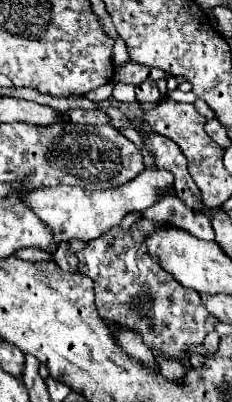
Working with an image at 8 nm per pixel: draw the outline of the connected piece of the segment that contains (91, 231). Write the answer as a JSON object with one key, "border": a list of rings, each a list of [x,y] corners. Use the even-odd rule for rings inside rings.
{"border":[[[146,168],[132,184],[112,190],[84,190],[80,186],[52,186],[18,192],[18,198],[52,230],[56,244],[72,240],[92,240],[102,236],[114,224],[120,224],[128,212],[144,212],[158,202],[158,190],[168,190],[174,176],[168,170]]]}

